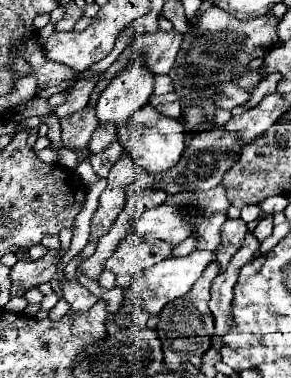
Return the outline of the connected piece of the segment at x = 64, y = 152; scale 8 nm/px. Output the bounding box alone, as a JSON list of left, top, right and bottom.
[49,143,79,169]

